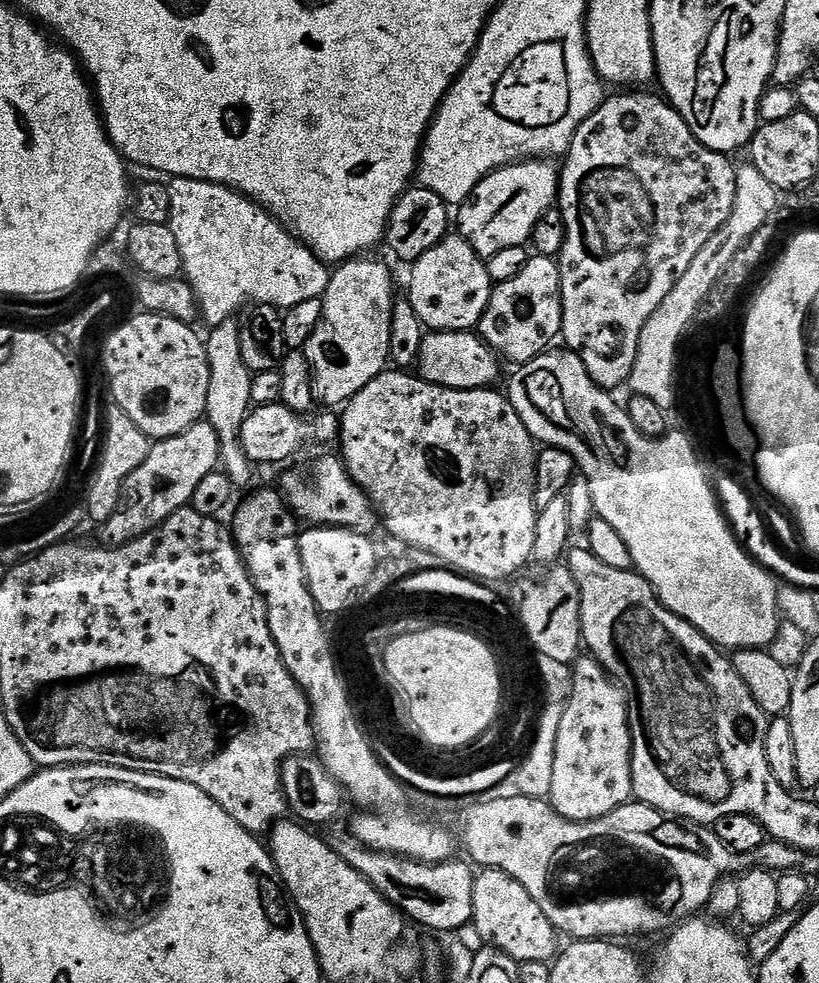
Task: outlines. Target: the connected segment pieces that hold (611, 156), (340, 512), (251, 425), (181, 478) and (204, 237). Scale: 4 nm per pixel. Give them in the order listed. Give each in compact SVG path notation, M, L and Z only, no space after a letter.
M628 90L625 96L609 95L578 126L574 134L572 144L563 157L562 167L559 169L560 187L558 189L558 211L564 223L564 245L558 257L558 275L560 278L560 331L562 333L563 347L572 352L584 364L590 378L598 387L605 390L616 390L620 383L622 385L630 377L634 366L636 351L638 350L639 335L642 334L651 315L662 304L663 299L670 294L675 283L686 273L698 250L714 237L718 229L723 226L734 206L735 180L737 165L731 164L729 157L723 152L715 152L707 148L686 126L686 122L680 117L672 105L659 95L647 96L644 90Z
M339 455L324 456L312 468L312 473L304 477L300 472L288 472L280 480L279 491L288 502L288 507L305 525L323 526L326 528L348 528L352 532L372 534L378 528L378 517L370 507L368 497L357 487L356 483L349 478L344 469L344 461Z
M262 404L253 407L242 422L240 447L244 449L253 465L284 464L291 456L296 456L300 448L307 444L328 444L338 436L338 416L332 410L320 410L317 416L309 415L306 420L301 413L290 409L286 404Z
M207 422L194 423L182 434L155 441L150 454L146 454L146 462L142 462L142 466L138 466L138 470L126 478L120 505L114 514L110 514L106 523L99 525L99 539L105 545L117 548L154 530L166 522L170 514L191 505L194 490L198 490L198 482L202 482L206 474L217 471L220 463L220 439L214 426Z
M178 176L168 184L168 197L170 210L167 225L178 242L184 263L182 276L194 290L200 304L200 316L208 326L233 319L237 315L235 312L247 300L253 300L253 305L256 306L271 304L277 310L287 310L298 306L298 302L310 302L323 297L330 275L329 265L300 243L265 208L236 189L227 188L224 184Z

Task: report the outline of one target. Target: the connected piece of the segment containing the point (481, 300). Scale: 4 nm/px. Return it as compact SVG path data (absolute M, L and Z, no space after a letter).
M449 234L407 269L408 305L424 325L434 332L467 332L479 325L492 297L493 283L488 265L459 234Z

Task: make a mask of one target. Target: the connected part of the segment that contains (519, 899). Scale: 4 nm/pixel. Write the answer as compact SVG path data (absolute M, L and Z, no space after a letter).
M486 868L475 873L474 914L472 924L485 945L504 952L520 964L548 962L557 955L558 933L550 918L542 914L542 906L526 894L526 890L510 874L500 868Z

